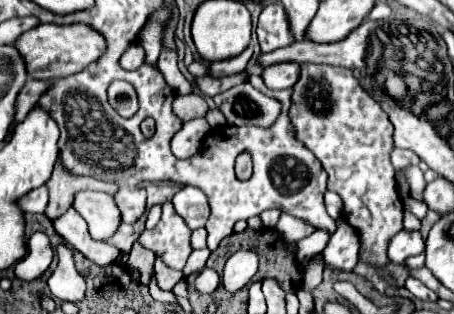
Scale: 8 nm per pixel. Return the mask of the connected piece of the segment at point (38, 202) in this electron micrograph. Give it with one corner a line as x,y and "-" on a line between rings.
42,186
34,192
28,192
18,204
22,204
24,212
32,212
32,214
42,214
46,204
48,204
48,188

